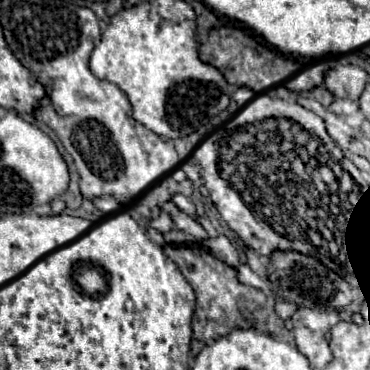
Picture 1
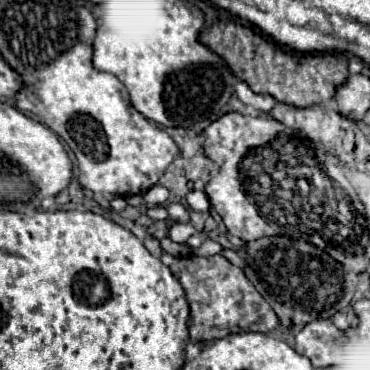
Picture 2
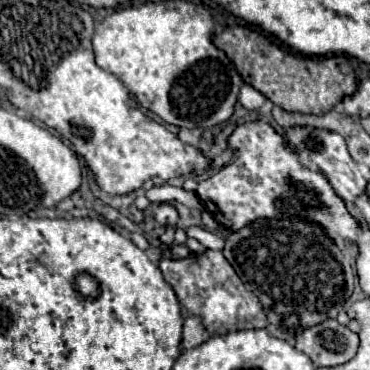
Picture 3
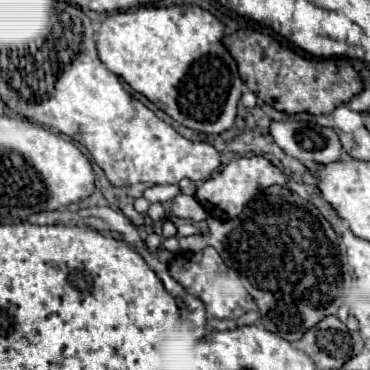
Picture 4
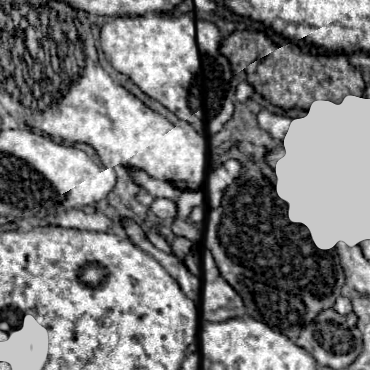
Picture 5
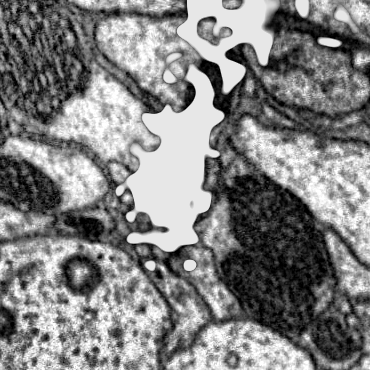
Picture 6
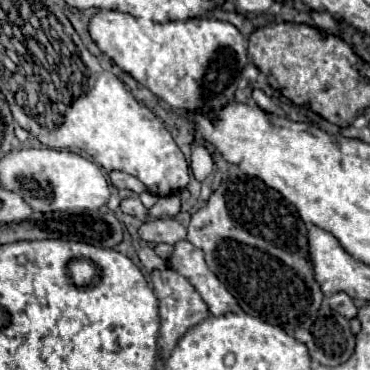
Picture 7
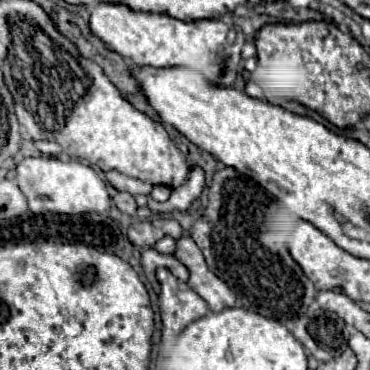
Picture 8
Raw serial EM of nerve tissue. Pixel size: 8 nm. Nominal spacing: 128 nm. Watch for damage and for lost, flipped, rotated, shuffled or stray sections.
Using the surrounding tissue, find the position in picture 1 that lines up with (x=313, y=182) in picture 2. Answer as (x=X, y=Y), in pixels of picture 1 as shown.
(x=308, y=173)

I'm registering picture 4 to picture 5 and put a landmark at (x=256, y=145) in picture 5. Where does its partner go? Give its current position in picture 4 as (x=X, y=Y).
(x=263, y=148)

